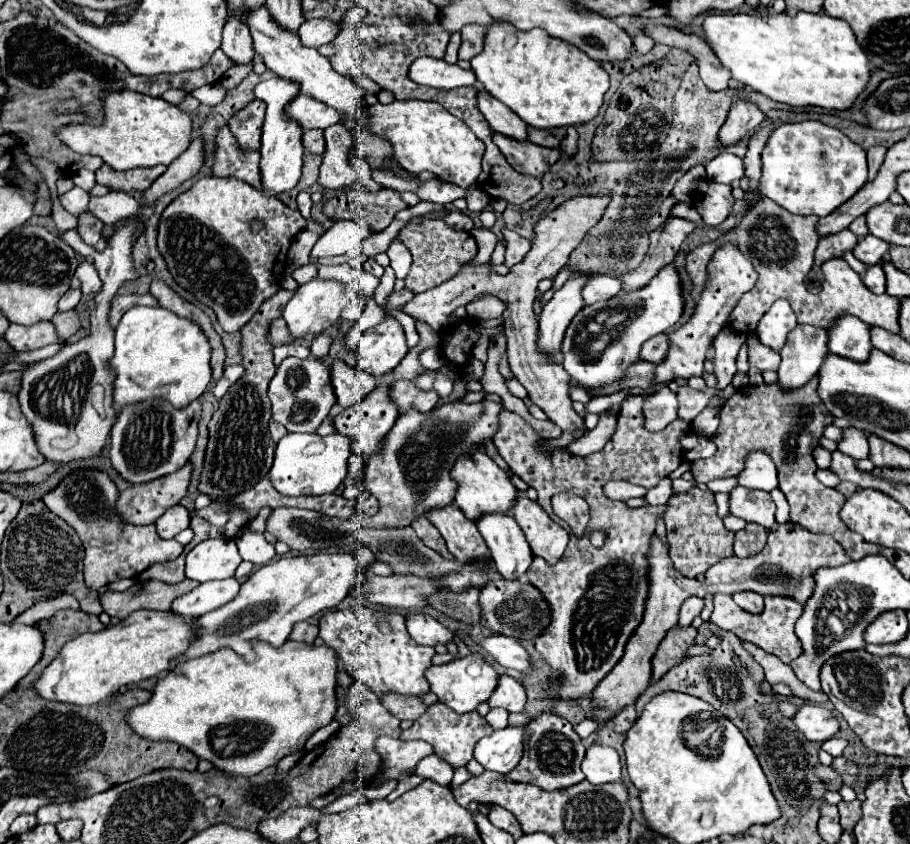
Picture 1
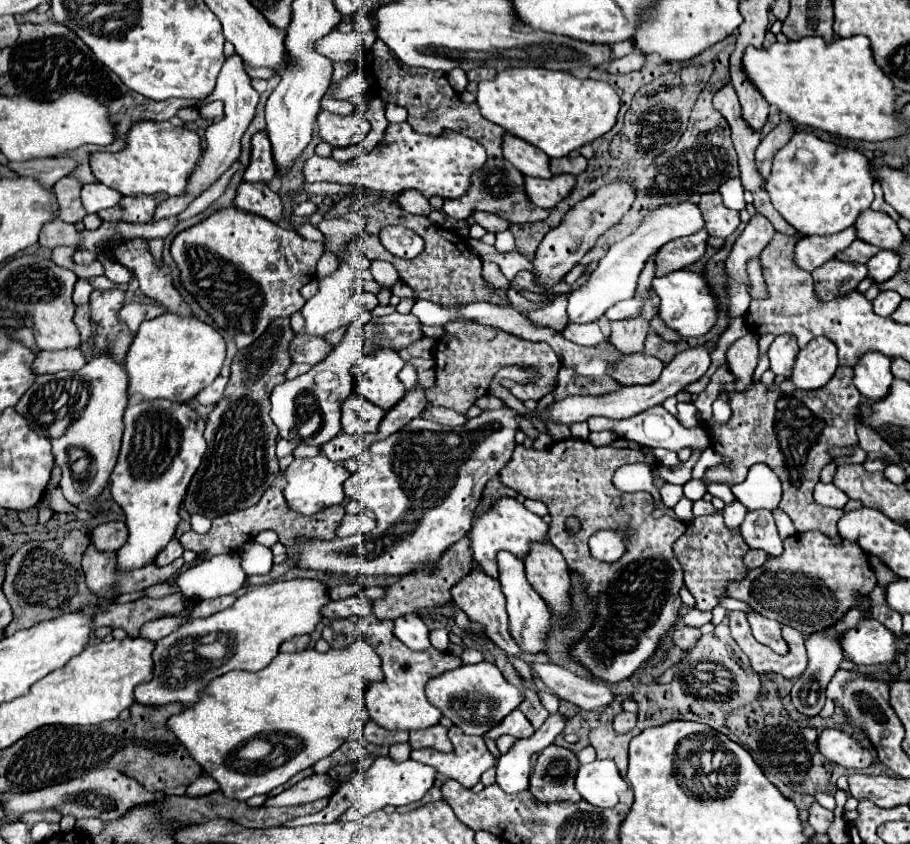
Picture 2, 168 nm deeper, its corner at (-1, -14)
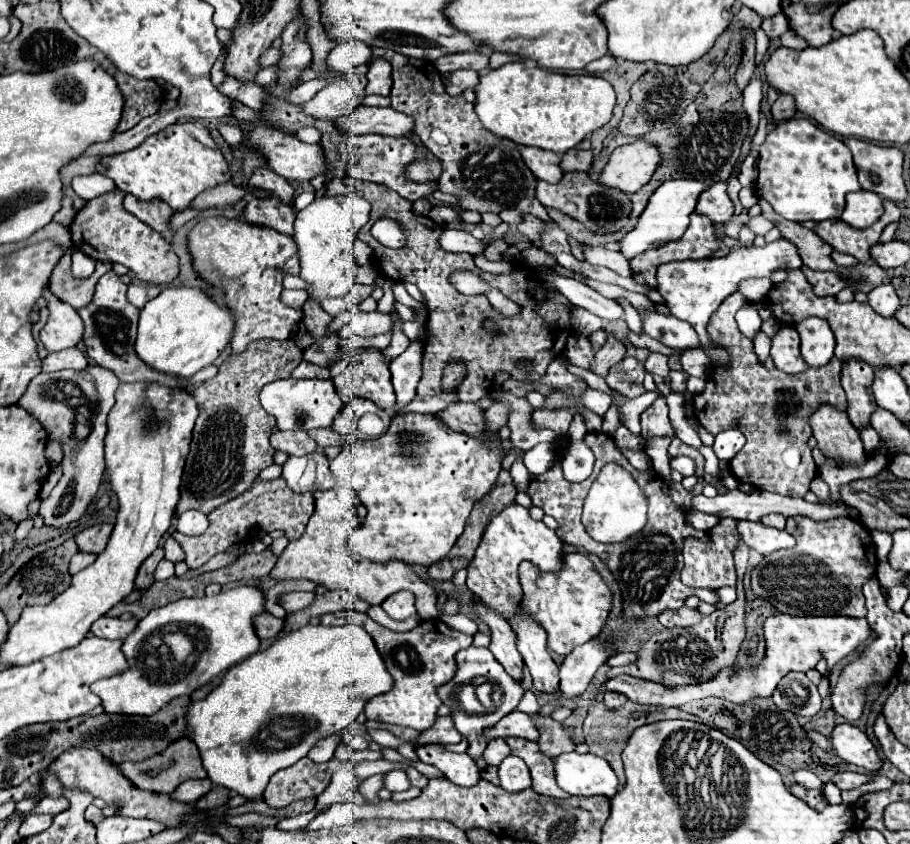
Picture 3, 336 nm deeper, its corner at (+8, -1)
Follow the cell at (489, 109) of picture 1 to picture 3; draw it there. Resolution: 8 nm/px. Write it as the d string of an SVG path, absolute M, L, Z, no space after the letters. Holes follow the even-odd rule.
M518 147L526 167L536 175L536 179L548 181L548 183L558 183L562 177L560 169L560 155L554 151L540 151L538 147Z

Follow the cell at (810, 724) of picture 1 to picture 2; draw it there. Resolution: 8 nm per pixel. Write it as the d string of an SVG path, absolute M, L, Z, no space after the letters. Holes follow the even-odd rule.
M837 728L823 730L823 734L819 736L819 752L827 760L853 770L863 770L873 764L871 752L863 748L855 738Z

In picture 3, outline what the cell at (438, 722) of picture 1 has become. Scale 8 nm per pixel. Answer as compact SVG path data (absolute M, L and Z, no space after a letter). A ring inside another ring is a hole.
M420 745L416 747L418 759L438 767L452 783L460 787L472 787L480 779L480 769L468 753L448 753L442 745Z

